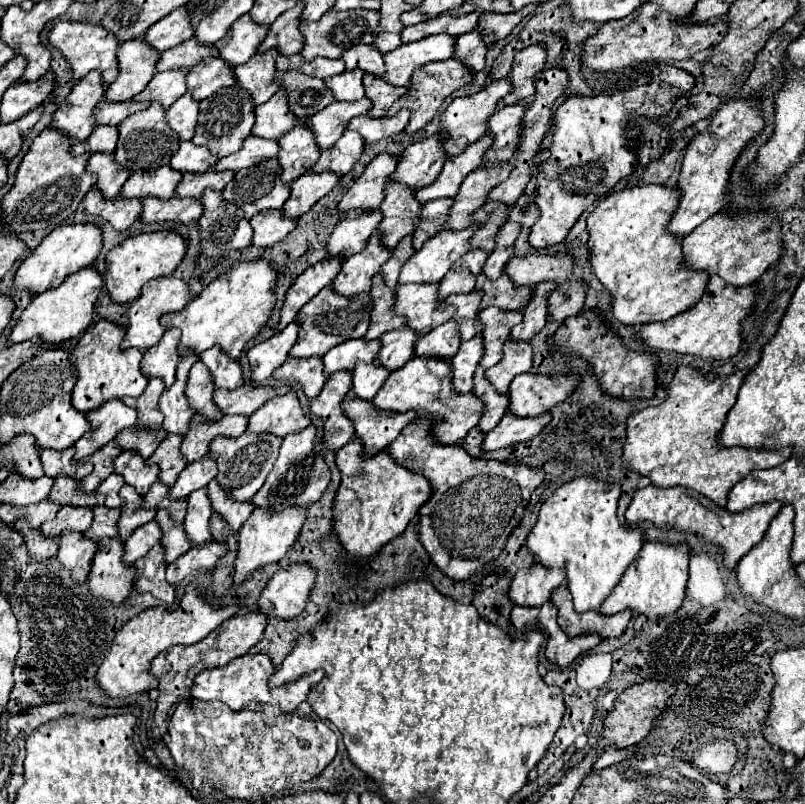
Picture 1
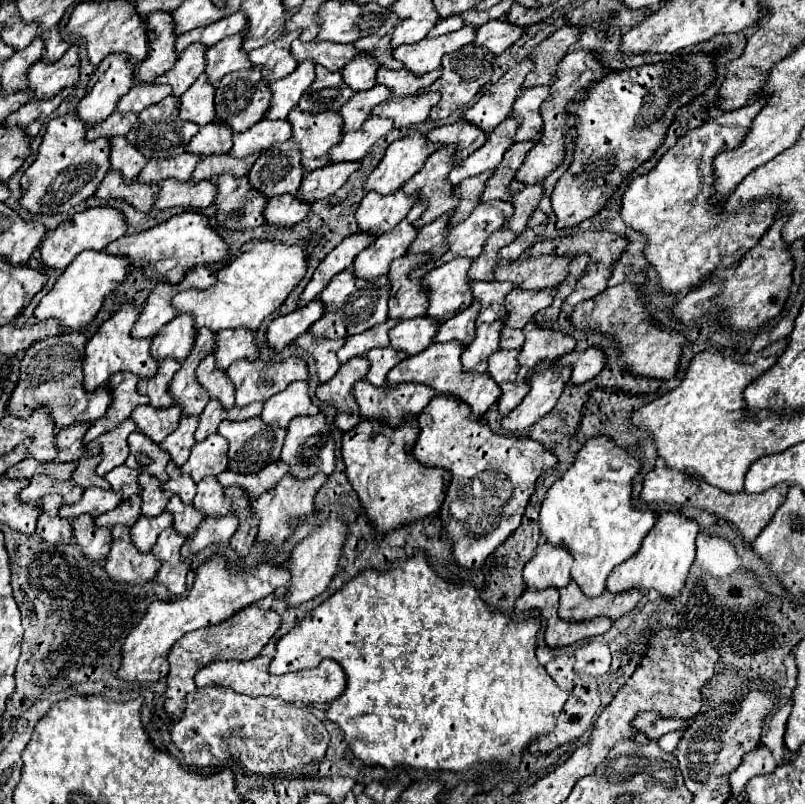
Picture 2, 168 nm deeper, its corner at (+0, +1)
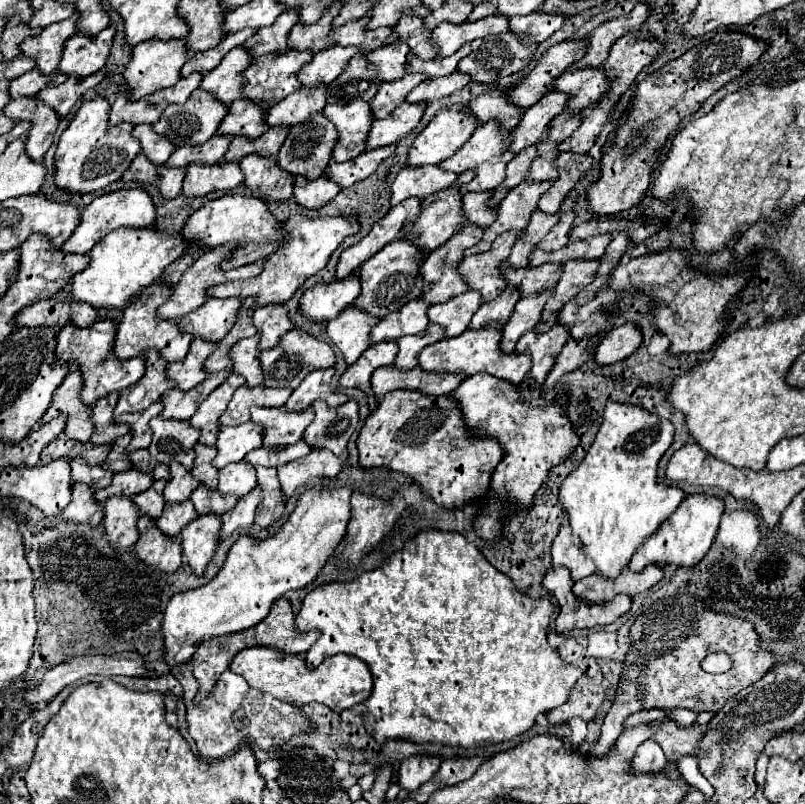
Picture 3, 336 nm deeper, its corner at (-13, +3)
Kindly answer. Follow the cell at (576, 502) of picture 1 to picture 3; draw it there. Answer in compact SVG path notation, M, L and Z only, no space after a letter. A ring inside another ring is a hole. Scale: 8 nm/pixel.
M609 401L595 441L581 465L571 471L559 489L559 501L569 517L573 535L605 577L617 577L633 553L669 517L685 493L677 485L657 481L657 463L673 443L675 427L641 405Z

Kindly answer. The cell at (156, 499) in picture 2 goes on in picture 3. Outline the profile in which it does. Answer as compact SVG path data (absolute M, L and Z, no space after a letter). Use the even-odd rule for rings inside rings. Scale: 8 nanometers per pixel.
M173 461L171 467L171 481L165 487L165 501L167 503L181 503L185 499L191 497L191 493L201 485L201 481L197 481L193 477L193 473L189 469L185 469L179 461Z

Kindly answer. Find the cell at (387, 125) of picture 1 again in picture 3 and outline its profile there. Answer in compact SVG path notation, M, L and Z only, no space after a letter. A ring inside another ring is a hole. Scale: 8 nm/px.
M451 73L445 77L437 77L437 79L427 79L421 85L417 85L409 95L407 101L409 103L419 103L419 101L435 101L441 97L449 97L451 93L463 89L471 79L465 77L463 73Z

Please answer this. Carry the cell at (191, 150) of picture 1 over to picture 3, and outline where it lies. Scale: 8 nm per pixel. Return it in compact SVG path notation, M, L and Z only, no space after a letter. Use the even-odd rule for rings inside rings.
M241 97L229 107L227 117L223 119L219 133L221 135L245 135L245 137L261 137L261 121L265 121L267 109L261 109L261 105L253 105L253 101L245 101Z

